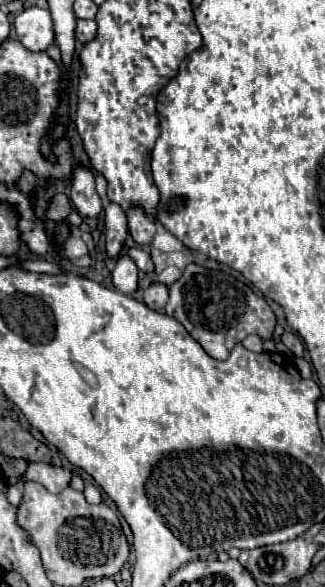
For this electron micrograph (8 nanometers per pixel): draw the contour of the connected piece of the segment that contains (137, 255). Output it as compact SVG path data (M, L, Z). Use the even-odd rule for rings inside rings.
M129 248L127 252L129 252L131 260L137 264L137 268L139 268L141 272L145 272L145 274L151 274L151 272L153 272L153 262L151 262L149 252L145 252L145 250L141 250L141 248Z

